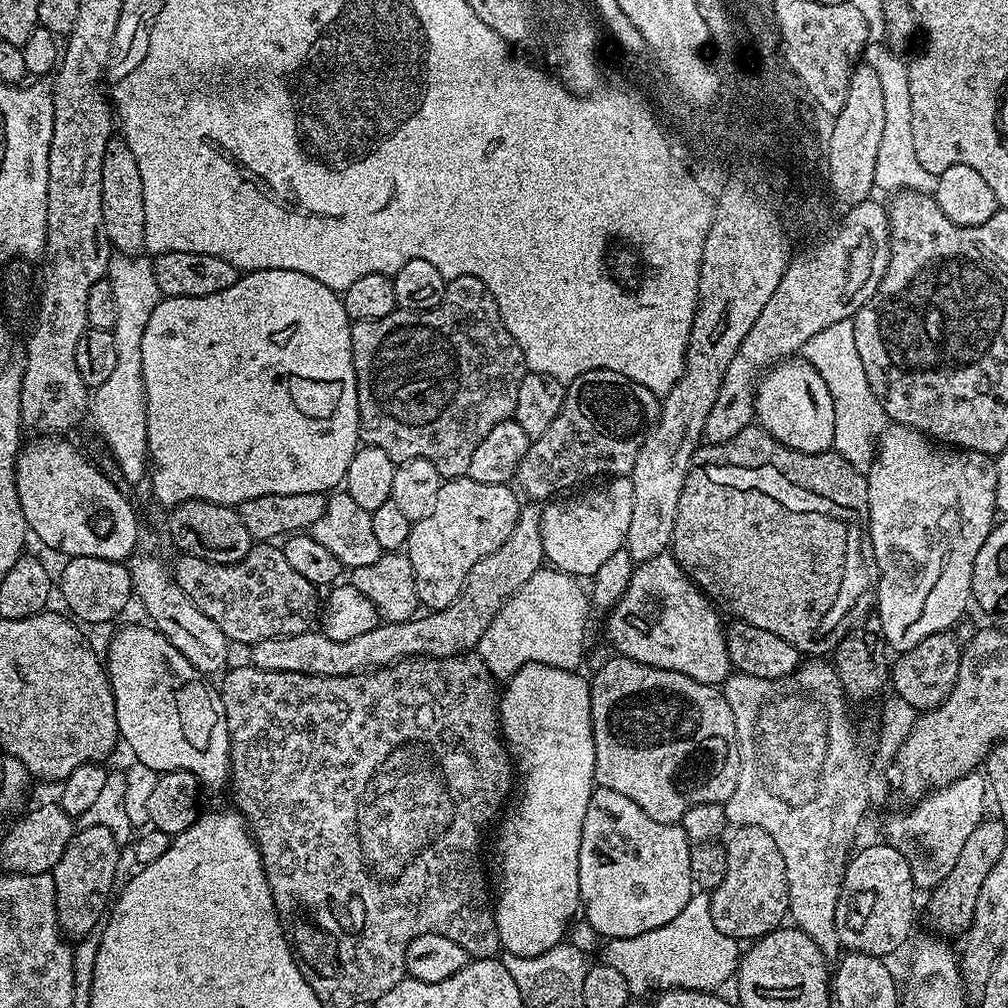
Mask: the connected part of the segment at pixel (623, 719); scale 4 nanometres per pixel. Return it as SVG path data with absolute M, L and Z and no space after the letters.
M619 654L613 655L613 660L608 660L596 672L596 677L591 677L592 689L592 737L594 738L594 778L597 785L606 790L618 790L618 794L626 794L630 802L638 802L654 822L663 824L680 824L683 814L692 806L699 803L720 803L730 798L738 786L738 770L740 769L740 751L738 738L734 726L734 714L726 702L723 691L719 687L702 682L694 682L694 678L686 678L686 674L678 674L674 670L662 670L654 666L646 666L642 662L634 662L630 658Z

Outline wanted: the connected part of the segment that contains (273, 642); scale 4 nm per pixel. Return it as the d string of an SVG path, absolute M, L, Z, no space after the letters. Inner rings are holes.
M528 502L523 505L514 522L514 530L510 530L510 538L494 550L486 558L474 562L470 574L466 578L464 588L450 606L425 611L410 620L403 620L397 624L391 622L377 623L374 630L366 634L358 634L346 642L334 642L334 638L326 638L323 631L309 630L304 633L294 634L288 637L266 638L265 641L259 641L251 645L252 664L255 667L266 670L267 672L293 672L294 674L306 674L307 676L355 676L363 673L364 668L371 670L383 670L396 663L397 660L411 658L414 656L435 656L443 658L446 656L463 656L471 653L479 645L482 634L486 634L486 626L494 622L500 607L514 595L520 587L534 574L538 569L545 567L544 547L542 546L542 526L540 525L541 509L535 503Z

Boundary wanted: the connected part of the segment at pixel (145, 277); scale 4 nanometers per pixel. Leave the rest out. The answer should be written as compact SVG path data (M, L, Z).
M116 254L108 261L106 279L114 286L114 307L118 309L118 322L111 329L118 362L110 378L94 389L90 396L90 418L98 435L104 439L110 455L116 459L120 472L136 484L145 479L150 468L148 439L146 438L146 406L144 405L144 379L142 378L142 334L150 314L161 302L158 282L154 282L152 260Z

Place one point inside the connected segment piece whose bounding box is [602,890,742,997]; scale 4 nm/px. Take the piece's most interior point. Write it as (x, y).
(689, 952)

